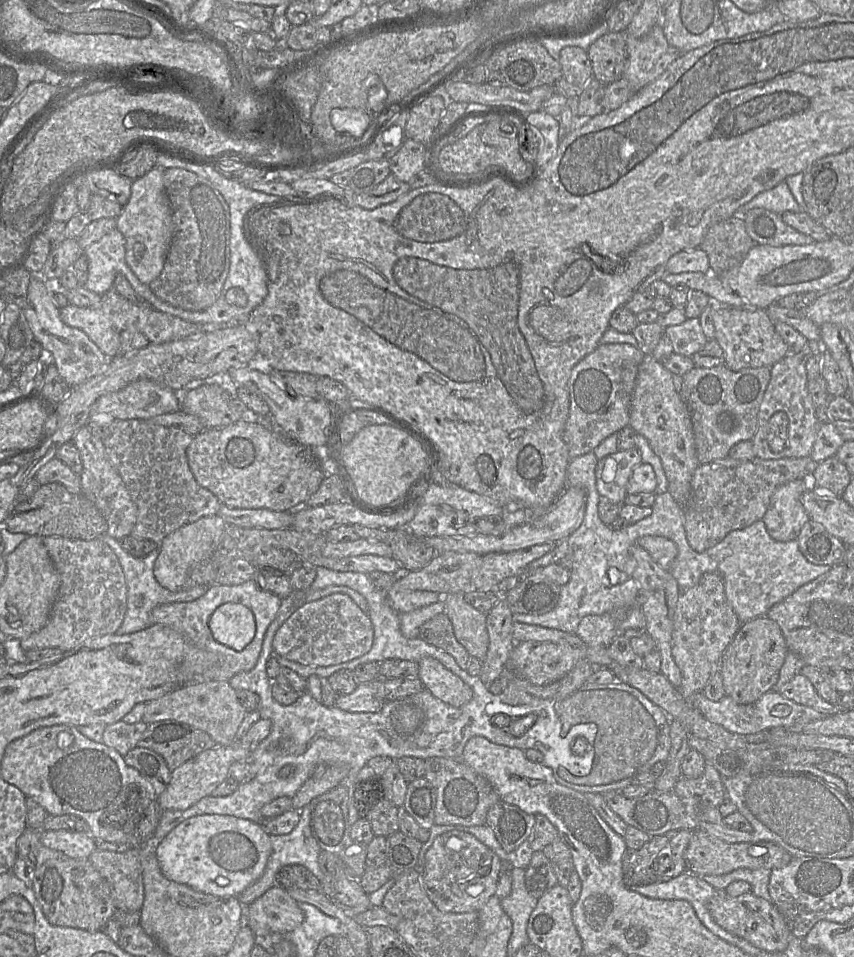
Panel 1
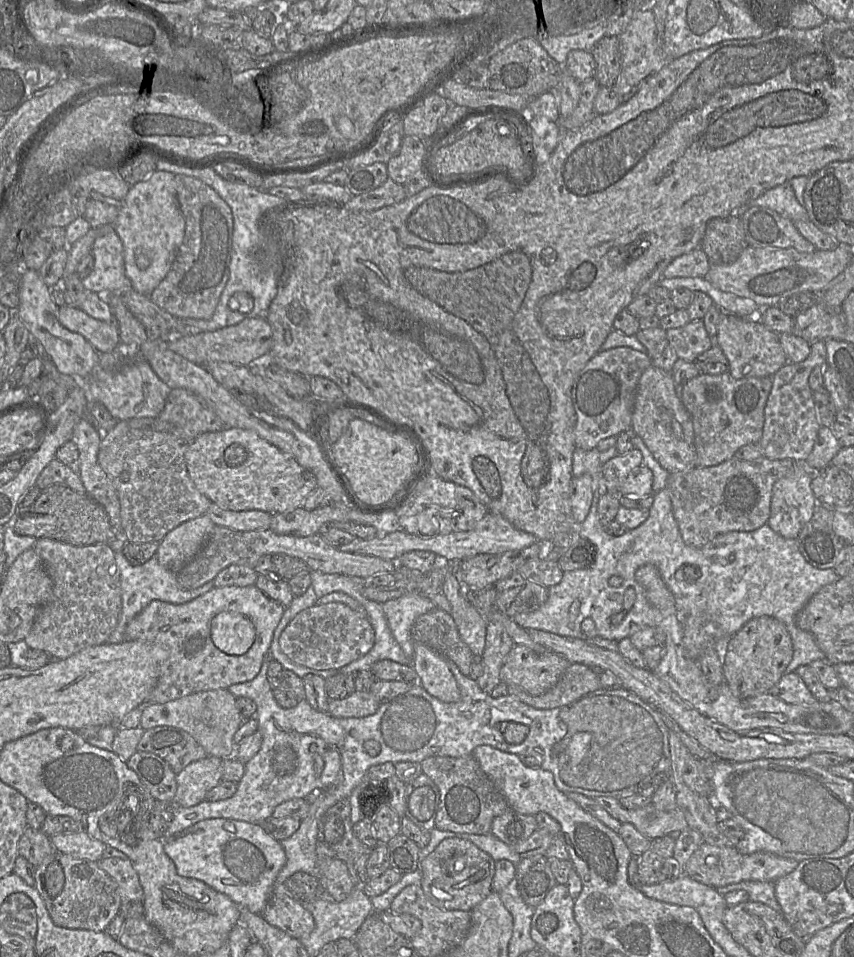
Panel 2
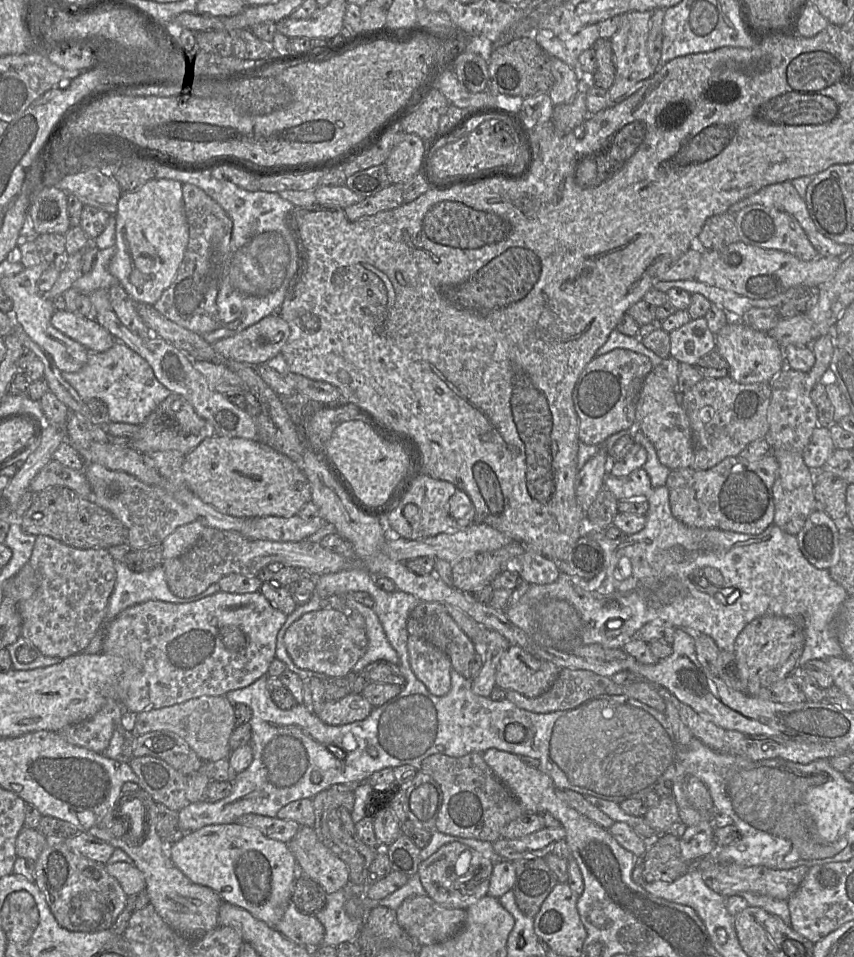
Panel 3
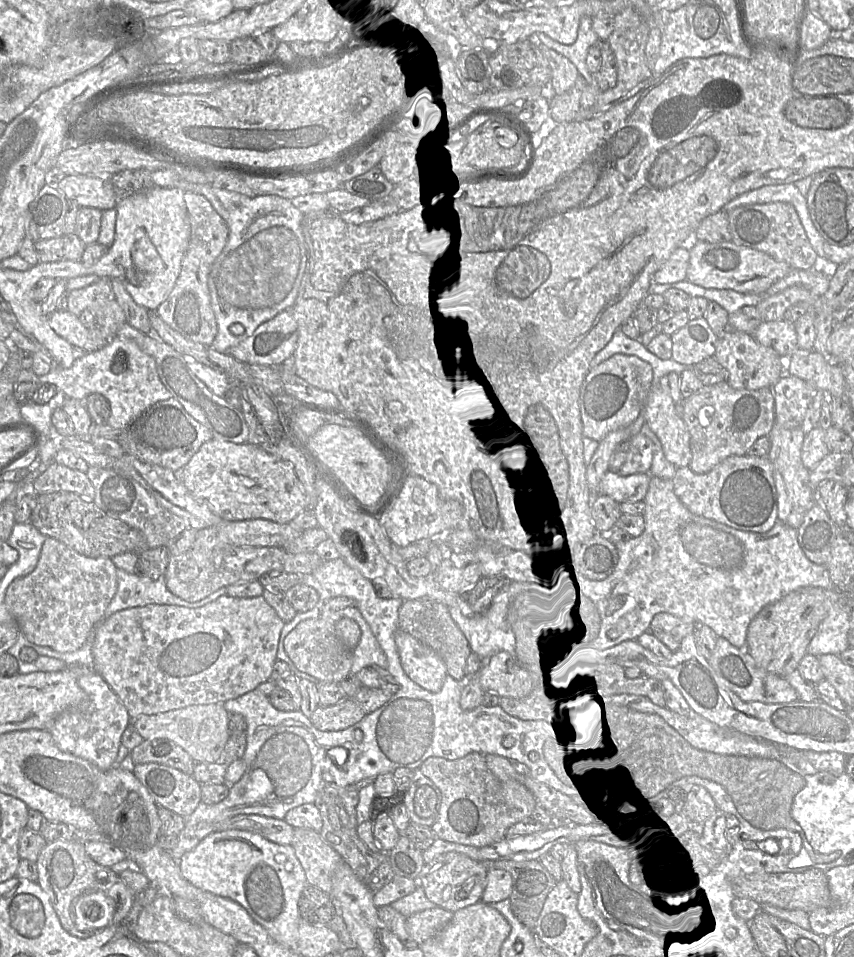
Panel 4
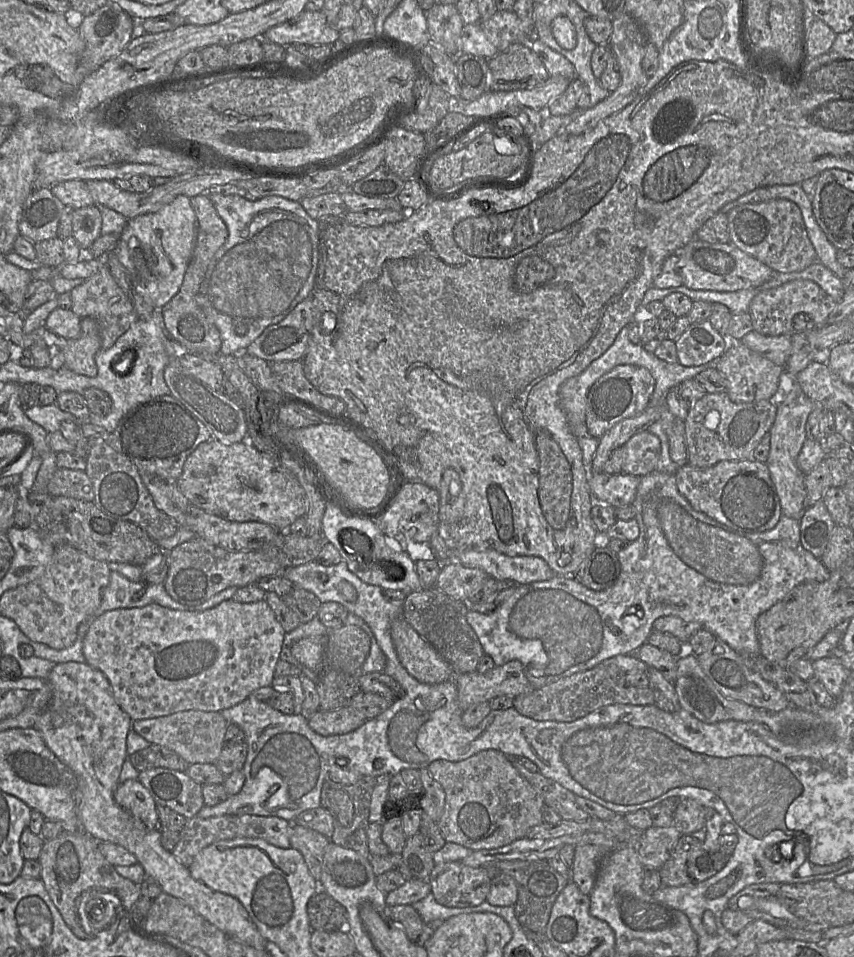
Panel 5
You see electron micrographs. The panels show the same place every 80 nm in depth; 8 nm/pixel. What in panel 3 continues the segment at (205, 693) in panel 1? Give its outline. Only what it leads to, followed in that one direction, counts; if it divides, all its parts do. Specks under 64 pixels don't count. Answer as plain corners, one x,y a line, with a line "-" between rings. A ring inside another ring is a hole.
202,696
169,707
150,709
138,713
134,736
153,731
170,731
184,739
203,762
227,759
231,754
229,739
237,726
234,705
226,696

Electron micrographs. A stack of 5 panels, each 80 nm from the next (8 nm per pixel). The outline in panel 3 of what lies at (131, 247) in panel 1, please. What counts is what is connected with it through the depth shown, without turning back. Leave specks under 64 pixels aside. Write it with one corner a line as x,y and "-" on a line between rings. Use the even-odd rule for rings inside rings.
153,178
134,191
123,192
116,216
116,251
109,263
110,273
135,303
154,305
172,284
184,258
189,240
182,183

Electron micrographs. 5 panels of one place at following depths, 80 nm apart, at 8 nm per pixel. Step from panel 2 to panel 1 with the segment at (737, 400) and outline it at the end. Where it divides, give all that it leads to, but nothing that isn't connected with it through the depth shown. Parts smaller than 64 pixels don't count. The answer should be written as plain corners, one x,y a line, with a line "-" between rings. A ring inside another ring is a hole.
725,364
713,368
694,367
683,376
680,396
690,413
700,464
723,459
741,441
752,440
758,429
760,404
771,378
771,368
732,371

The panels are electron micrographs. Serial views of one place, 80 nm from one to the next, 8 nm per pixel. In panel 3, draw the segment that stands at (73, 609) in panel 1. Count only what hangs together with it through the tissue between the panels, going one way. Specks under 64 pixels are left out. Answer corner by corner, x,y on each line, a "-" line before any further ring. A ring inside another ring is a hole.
39,535
29,562
5,584
4,596
15,601
22,619
21,636
33,643
42,655
66,659
83,652
97,633
105,633
106,610
115,579
115,560
108,549
77,549

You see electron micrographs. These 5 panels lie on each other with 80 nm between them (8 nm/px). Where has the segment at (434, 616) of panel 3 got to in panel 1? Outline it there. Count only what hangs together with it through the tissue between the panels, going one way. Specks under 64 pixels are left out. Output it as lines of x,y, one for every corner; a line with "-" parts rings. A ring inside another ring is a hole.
446,613
438,614
425,622
419,628
418,637
450,654
460,668
467,671
471,656
456,639
453,625

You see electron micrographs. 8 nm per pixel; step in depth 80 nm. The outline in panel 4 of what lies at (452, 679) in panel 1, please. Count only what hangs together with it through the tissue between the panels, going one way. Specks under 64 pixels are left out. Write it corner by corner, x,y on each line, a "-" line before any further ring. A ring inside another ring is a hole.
403,630
396,631
395,642
401,665
410,679
427,691
440,692
448,676
442,657

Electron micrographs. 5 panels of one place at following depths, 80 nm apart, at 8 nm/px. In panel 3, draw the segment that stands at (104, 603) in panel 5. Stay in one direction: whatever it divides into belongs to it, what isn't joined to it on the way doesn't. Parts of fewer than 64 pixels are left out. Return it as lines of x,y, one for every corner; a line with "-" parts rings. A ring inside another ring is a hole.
115,561
115,587
109,598
106,610
106,625
123,610
147,601
164,601
184,604
200,600
221,591
217,583
210,585
204,592
180,598
169,589
163,565
143,572
132,571
125,562

